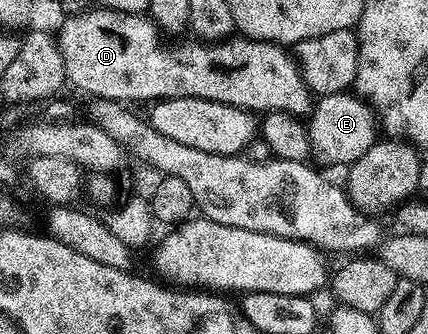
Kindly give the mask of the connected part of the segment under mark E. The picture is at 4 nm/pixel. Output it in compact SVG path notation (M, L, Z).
M352 92L317 97L310 115L308 139L312 154L332 166L347 167L357 162L378 141L378 117L372 106Z

